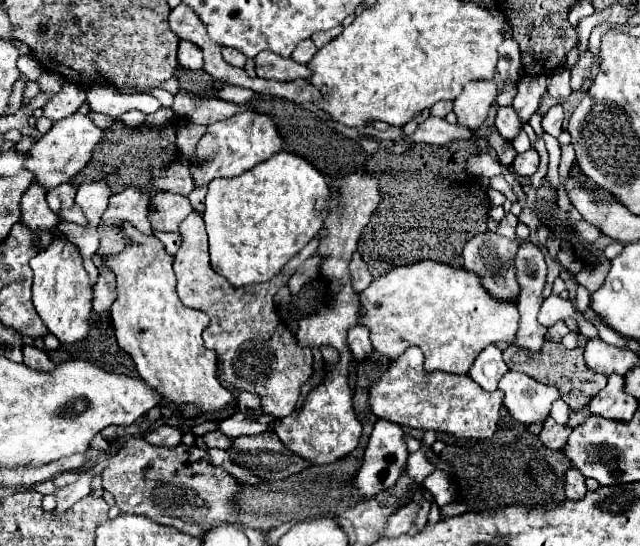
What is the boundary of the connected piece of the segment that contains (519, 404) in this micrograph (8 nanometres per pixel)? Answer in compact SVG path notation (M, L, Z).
M508 371L500 379L498 389L504 391L504 407L522 425L546 421L552 403L560 399L558 389L552 385L542 385L526 373L516 371Z

